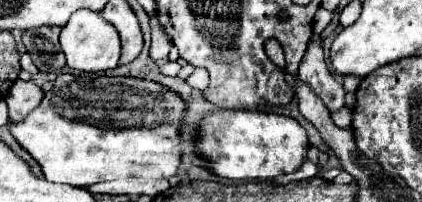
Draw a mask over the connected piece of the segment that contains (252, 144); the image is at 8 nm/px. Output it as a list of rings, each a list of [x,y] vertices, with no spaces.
[[[219,110],[203,118],[197,152],[211,164],[209,168],[229,180],[271,180],[301,168],[307,158],[307,130],[291,116],[259,110]]]

